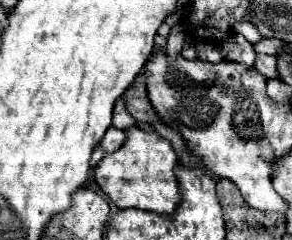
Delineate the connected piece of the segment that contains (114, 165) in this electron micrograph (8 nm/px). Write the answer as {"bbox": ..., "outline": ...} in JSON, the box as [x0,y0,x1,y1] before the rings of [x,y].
{"bbox":[95,127,181,215],"outline":[[[139,127],[125,129],[125,143],[117,153],[105,155],[95,167],[95,183],[101,191],[119,207],[119,209],[143,209],[159,215],[169,215],[181,201],[181,193],[177,187],[177,179],[173,167],[177,163],[177,155],[167,139],[159,133],[145,133]]]}

